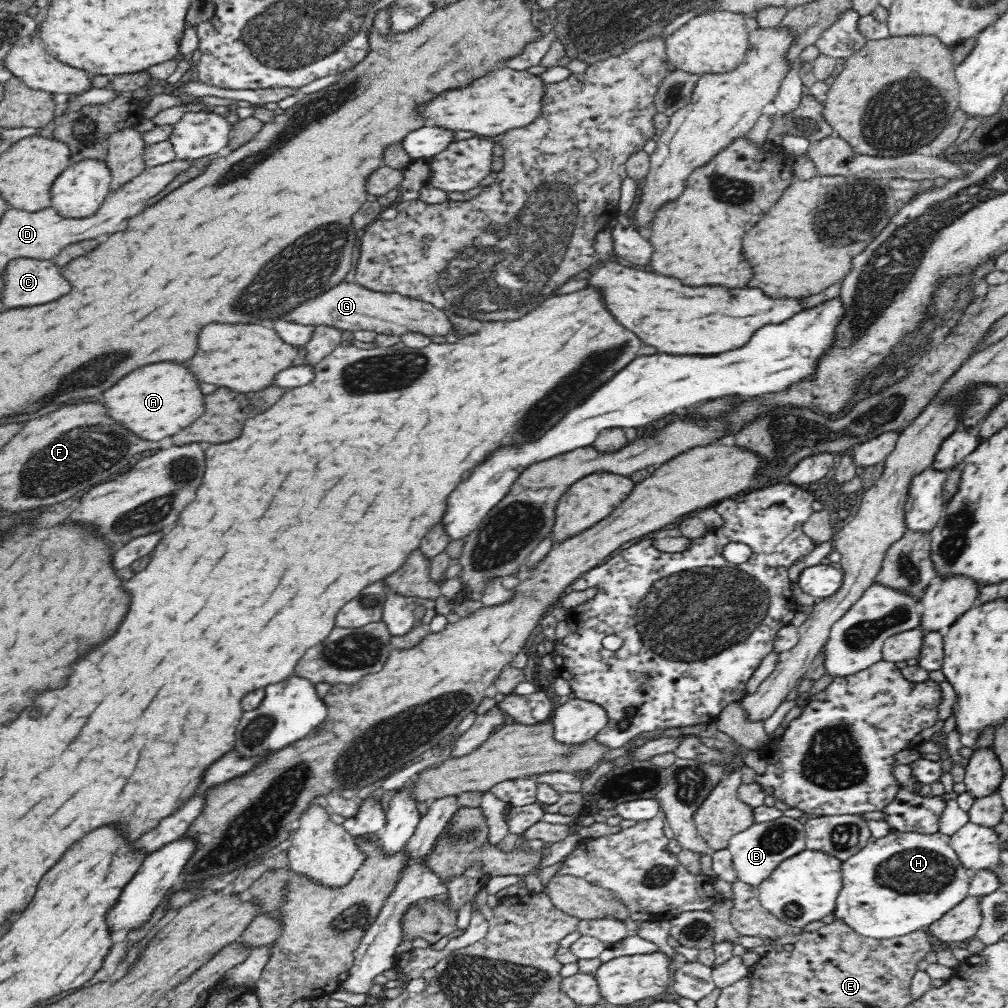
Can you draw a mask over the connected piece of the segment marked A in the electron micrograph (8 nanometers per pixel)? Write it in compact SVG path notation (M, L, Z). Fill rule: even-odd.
M158 362L134 370L130 376L122 378L114 388L110 388L110 392L106 392L104 402L110 408L112 418L126 424L134 434L152 442L174 436L206 412L200 380L188 366L178 362Z

